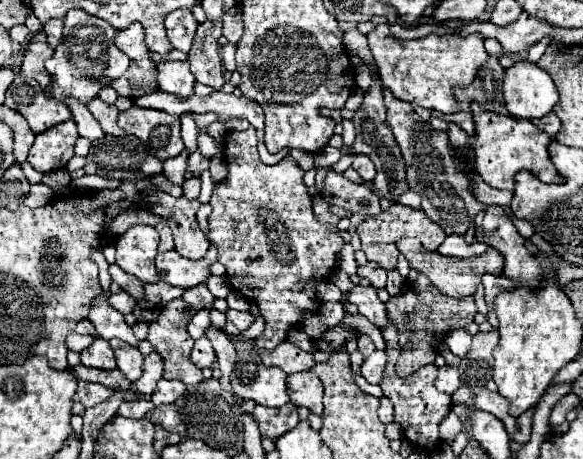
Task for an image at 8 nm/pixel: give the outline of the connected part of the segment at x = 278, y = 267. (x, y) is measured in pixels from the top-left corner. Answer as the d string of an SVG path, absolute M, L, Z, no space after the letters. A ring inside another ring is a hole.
M256 129L246 131L228 131L224 135L224 159L228 167L228 177L220 181L212 193L210 205L212 213L208 219L210 239L218 245L218 261L226 267L228 283L232 289L240 291L246 299L258 303L260 315L266 319L266 329L256 337L258 347L274 349L280 341L286 339L290 327L296 327L304 311L316 311L316 283L330 277L336 267L338 253L342 251L344 241L338 235L338 229L318 223L312 211L312 197L304 185L304 169L286 155L278 165L264 165L258 159L256 151Z

